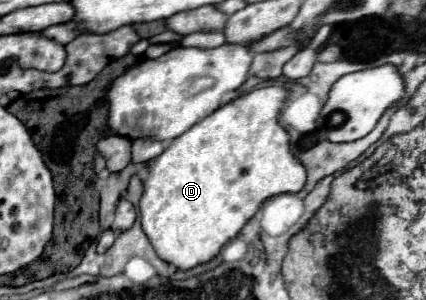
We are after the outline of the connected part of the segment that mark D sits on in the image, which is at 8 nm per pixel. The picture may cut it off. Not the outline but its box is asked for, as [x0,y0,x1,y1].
[139,86,305,270]

